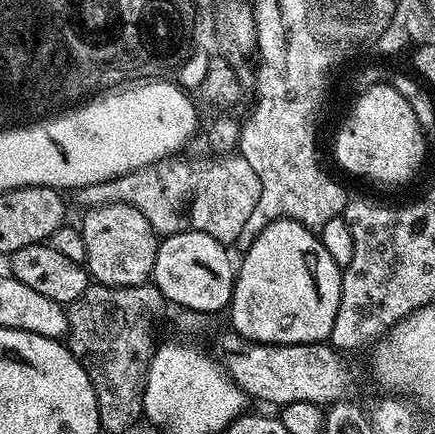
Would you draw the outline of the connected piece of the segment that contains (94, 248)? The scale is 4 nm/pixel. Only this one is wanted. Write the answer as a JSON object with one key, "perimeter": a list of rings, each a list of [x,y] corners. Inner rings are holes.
{"perimeter":[[[100,204],[84,214],[79,227],[85,247],[84,265],[90,277],[96,283],[112,288],[150,283],[159,243],[158,233],[154,232],[151,222],[147,222],[139,210],[126,204]]]}

